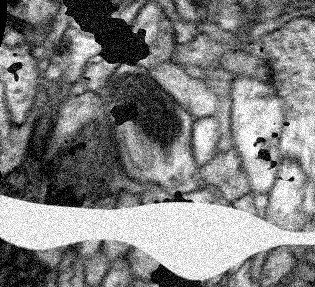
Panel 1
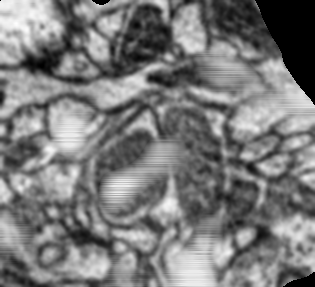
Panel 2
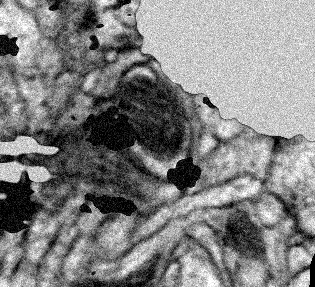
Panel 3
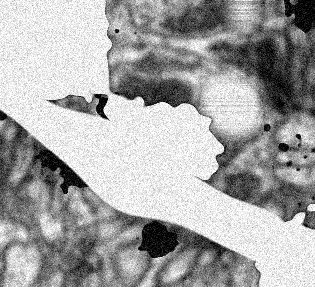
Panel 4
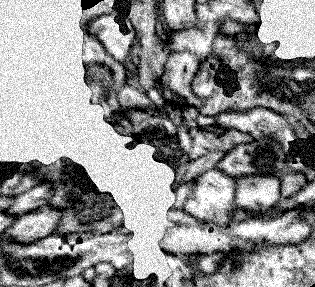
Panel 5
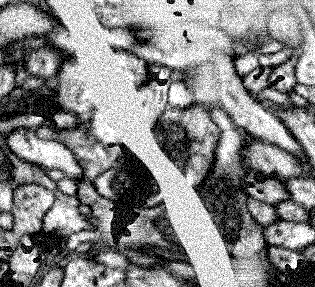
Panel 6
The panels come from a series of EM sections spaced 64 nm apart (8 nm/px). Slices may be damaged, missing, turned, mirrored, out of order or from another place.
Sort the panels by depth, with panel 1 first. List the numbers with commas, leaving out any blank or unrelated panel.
1, 6, 3, 5, 2, 4

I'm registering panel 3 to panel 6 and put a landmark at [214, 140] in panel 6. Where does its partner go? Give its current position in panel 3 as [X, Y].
[152, 177]

